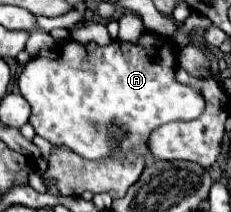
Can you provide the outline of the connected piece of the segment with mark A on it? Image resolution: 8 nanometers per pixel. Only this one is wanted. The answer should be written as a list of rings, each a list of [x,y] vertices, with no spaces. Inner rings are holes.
[[[157,37],[151,41],[151,45],[149,41],[143,41],[139,45],[113,41],[107,47],[99,47],[95,43],[83,45],[77,41],[65,41],[61,45],[59,59],[53,61],[45,57],[33,57],[19,75],[21,95],[31,105],[29,123],[33,125],[37,135],[45,137],[53,145],[67,145],[85,159],[103,159],[111,153],[113,145],[121,145],[123,151],[143,155],[149,163],[153,159],[147,147],[147,137],[155,127],[169,121],[195,119],[205,109],[205,101],[199,91],[175,81],[177,55],[173,57],[173,53],[175,53],[173,43],[167,43],[167,39],[157,41]],[[109,123],[115,125],[117,129],[125,129],[127,133],[119,141],[111,139],[111,133],[107,129]]]

